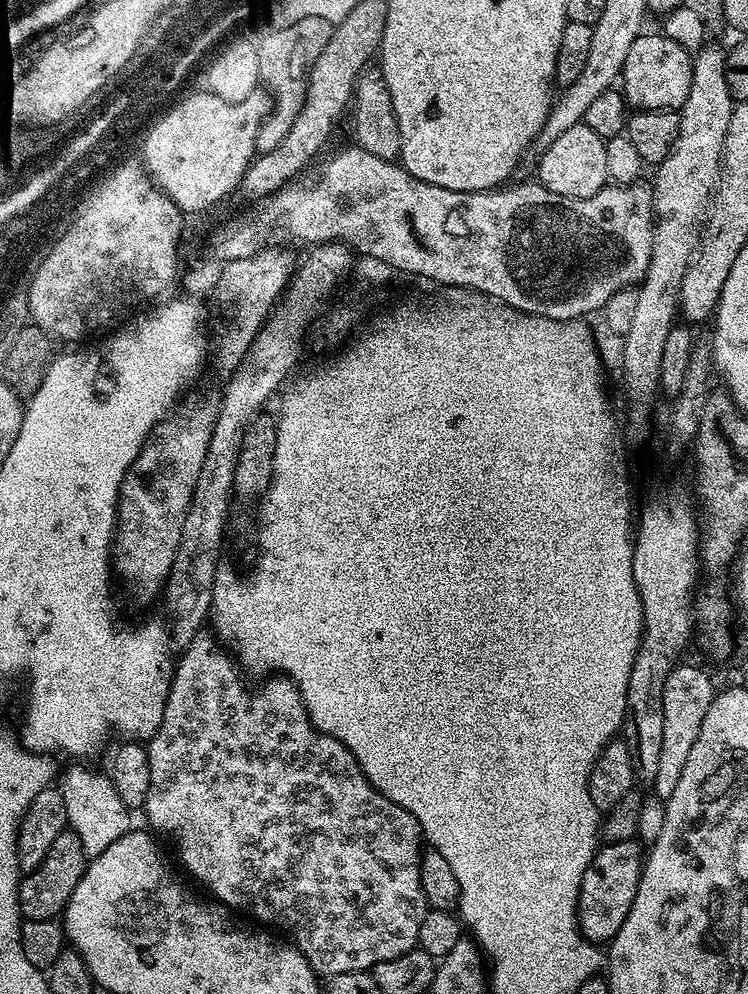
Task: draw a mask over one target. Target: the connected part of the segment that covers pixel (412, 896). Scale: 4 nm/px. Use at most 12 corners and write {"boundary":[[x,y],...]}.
{"boundary":[[201,630],[142,815],[317,977],[417,947],[414,814]]}

